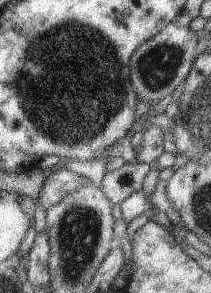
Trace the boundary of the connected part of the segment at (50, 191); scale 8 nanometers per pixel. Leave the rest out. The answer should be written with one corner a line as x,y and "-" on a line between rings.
66,169
50,173
39,188
39,196
35,200
35,205
40,206
43,211
47,211
61,200
61,194
77,190
83,182
90,182
90,180

